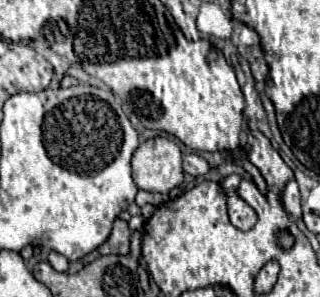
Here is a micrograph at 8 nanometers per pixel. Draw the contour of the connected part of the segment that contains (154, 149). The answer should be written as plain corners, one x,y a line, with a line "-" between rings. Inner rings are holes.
165,137
141,143
133,153
131,167
137,187
151,193
169,193
183,183
181,151
175,141

